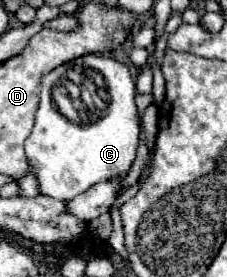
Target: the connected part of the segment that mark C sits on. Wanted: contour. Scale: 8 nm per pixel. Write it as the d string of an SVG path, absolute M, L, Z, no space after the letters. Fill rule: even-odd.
M88 54L78 58L78 62L70 62L54 68L42 78L42 92L40 92L36 122L34 122L32 134L24 142L28 166L32 168L38 180L40 194L56 200L72 200L74 196L86 192L94 184L100 184L106 180L118 180L128 174L140 144L140 114L138 114L134 96L136 96L136 84L132 80L130 68L124 62L118 62L108 56ZM72 64L82 66L86 74L98 72L104 78L104 94L98 96L100 100L98 100L96 122L74 124L58 112L52 100L52 94L50 94L52 88L72 68Z

